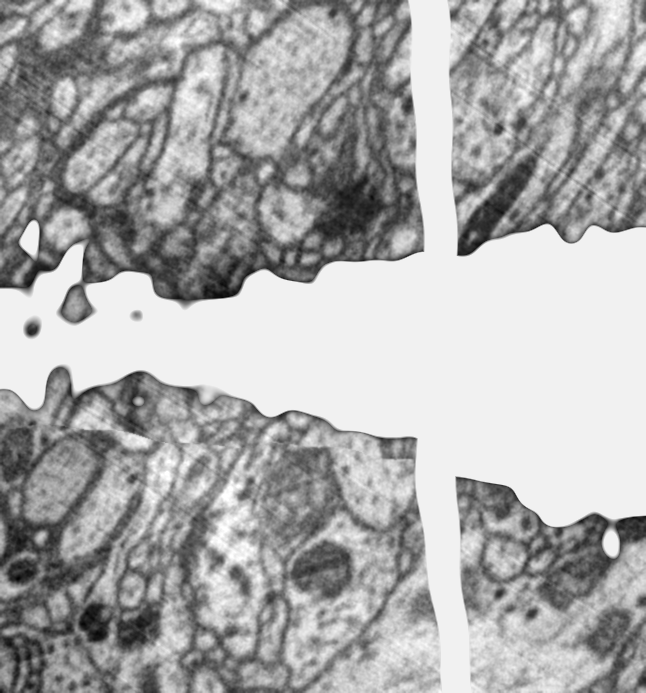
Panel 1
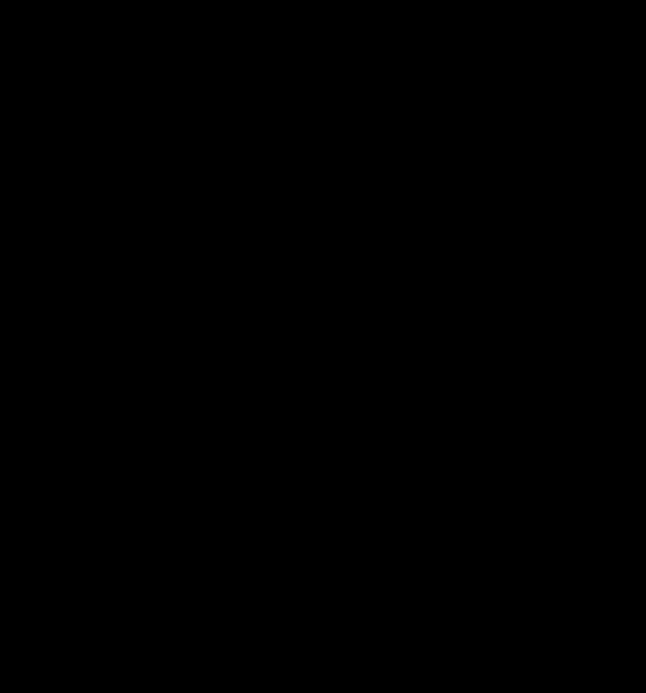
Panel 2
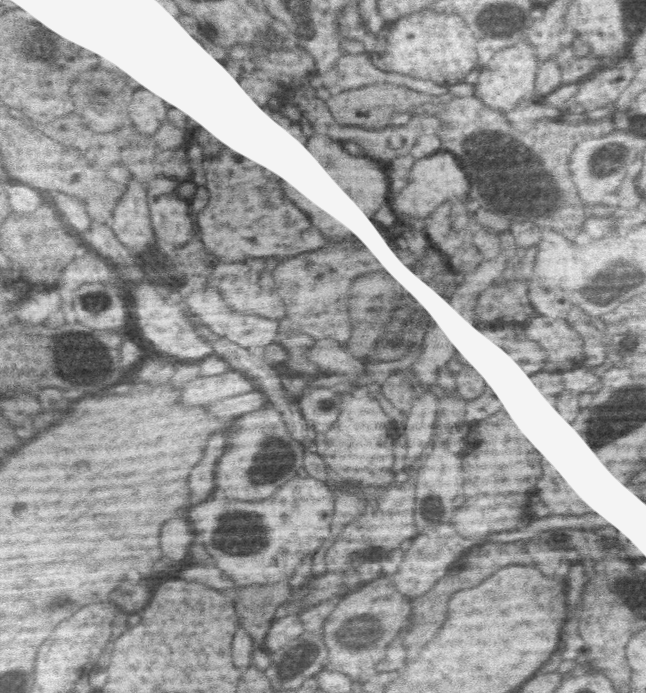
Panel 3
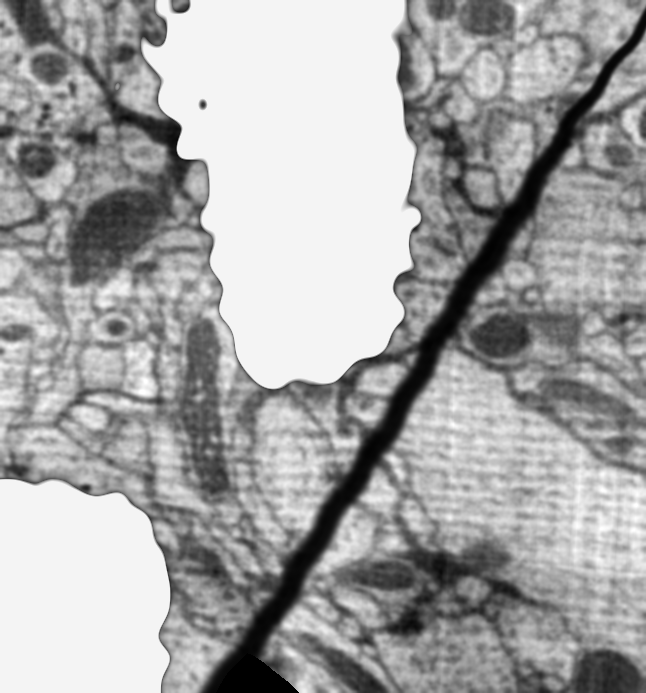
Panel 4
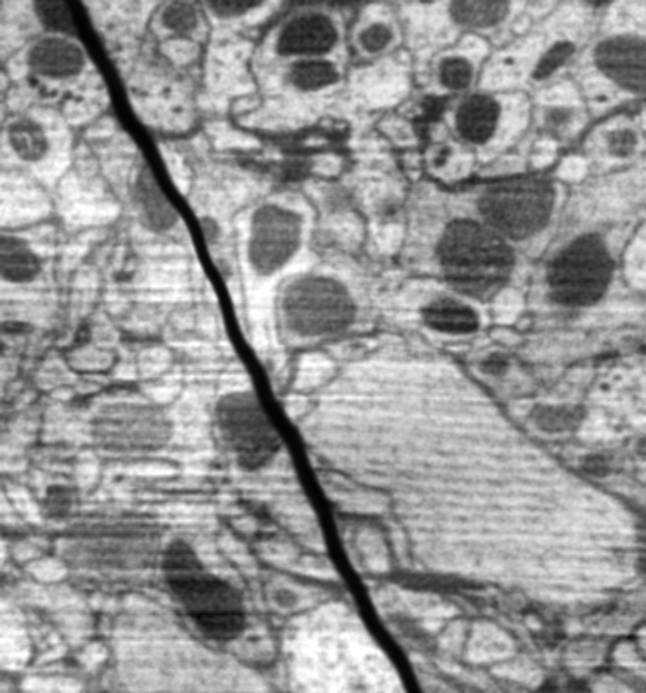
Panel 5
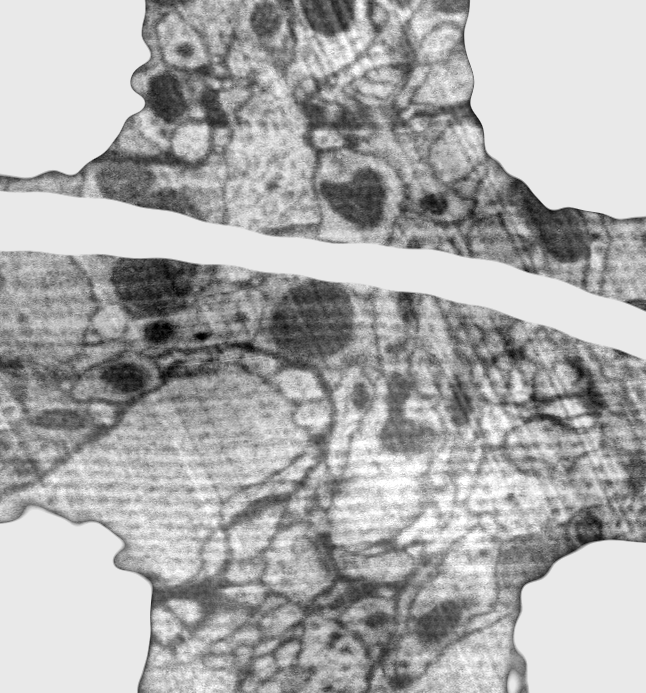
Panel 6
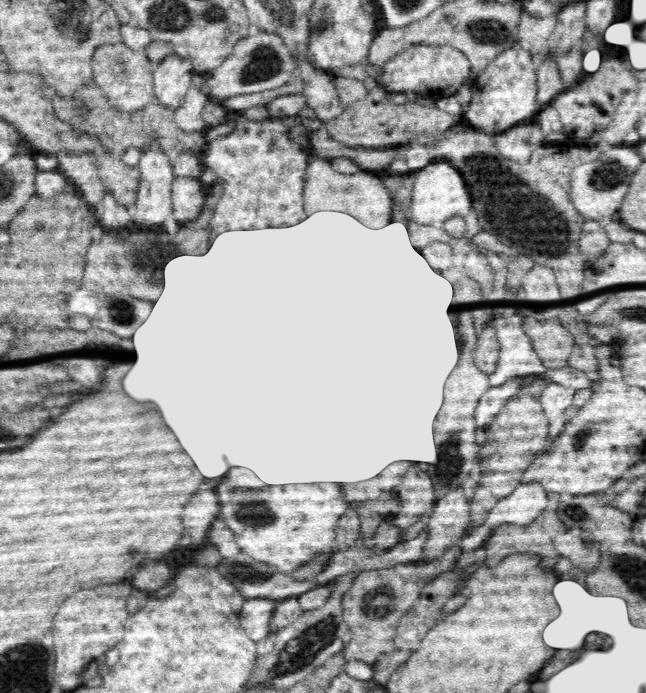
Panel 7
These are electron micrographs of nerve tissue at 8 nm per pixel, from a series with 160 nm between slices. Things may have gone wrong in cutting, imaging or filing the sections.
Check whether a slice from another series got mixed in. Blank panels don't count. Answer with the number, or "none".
1

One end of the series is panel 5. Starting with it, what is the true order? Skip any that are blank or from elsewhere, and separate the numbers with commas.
5, 6, 4, 7, 3

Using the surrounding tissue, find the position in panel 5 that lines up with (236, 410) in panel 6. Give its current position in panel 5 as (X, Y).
(393, 394)

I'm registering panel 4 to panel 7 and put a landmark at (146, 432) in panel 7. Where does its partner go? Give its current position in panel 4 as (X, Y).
(478, 436)

